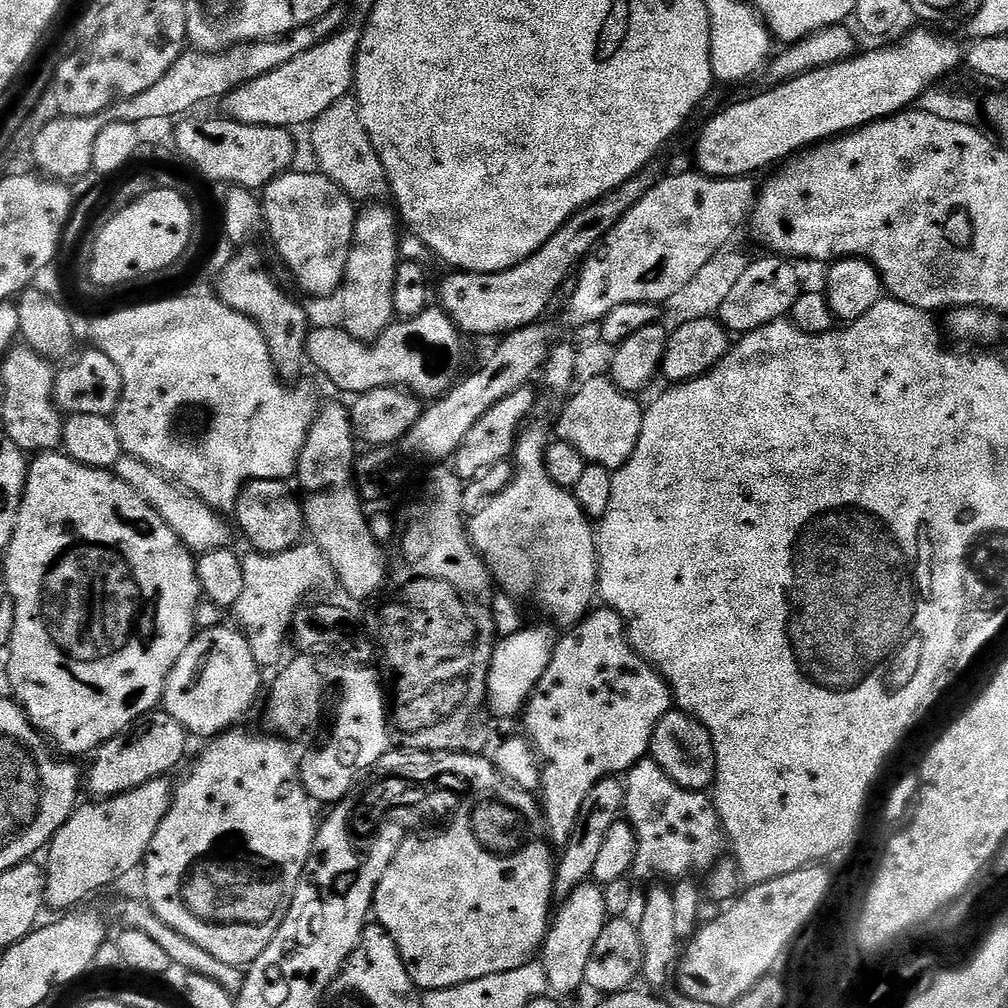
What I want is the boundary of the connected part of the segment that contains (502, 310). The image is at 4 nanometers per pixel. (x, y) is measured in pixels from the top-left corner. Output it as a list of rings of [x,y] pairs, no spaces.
[[[649,166],[638,175],[631,176],[622,186],[575,212],[538,251],[518,262],[518,266],[501,272],[453,271],[453,276],[446,277],[441,284],[439,281],[439,307],[448,313],[463,333],[470,332],[474,336],[500,338],[525,328],[527,324],[537,323],[543,317],[540,315],[551,306],[552,299],[559,294],[560,287],[567,282],[576,259],[578,264],[581,258],[587,257],[661,179],[662,172],[656,166]]]

